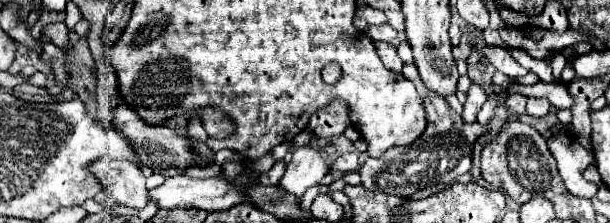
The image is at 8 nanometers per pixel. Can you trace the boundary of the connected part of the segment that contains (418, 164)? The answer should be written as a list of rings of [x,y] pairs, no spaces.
[[[403,64],[401,72],[407,80],[411,80],[425,104],[427,110],[427,130],[405,148],[391,148],[381,158],[369,158],[361,166],[361,180],[367,190],[373,192],[385,192],[385,194],[397,194],[401,198],[409,198],[415,192],[433,186],[433,184],[449,184],[461,174],[467,174],[471,170],[471,144],[485,132],[483,126],[473,124],[467,126],[461,122],[457,114],[449,108],[447,100],[441,96],[433,96],[429,92],[415,68],[415,64]]]

